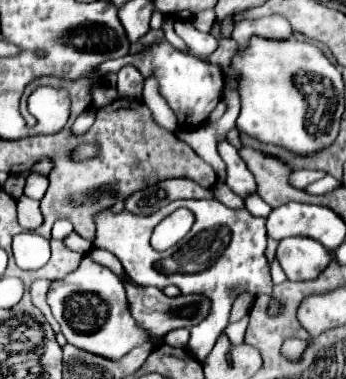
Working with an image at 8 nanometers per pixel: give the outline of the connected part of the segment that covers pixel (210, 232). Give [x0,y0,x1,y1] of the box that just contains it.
[95,199,271,361]

